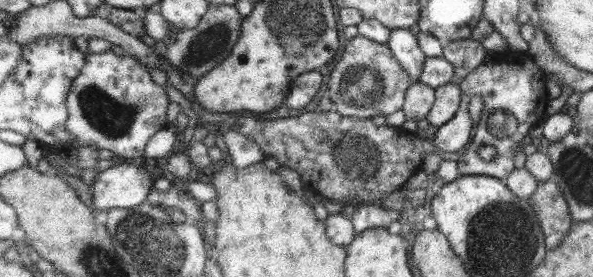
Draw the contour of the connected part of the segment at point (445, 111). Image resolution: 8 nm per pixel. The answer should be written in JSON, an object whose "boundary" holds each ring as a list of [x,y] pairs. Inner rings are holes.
{"boundary":[[[455,81],[435,87],[433,90],[435,98],[425,119],[431,126],[438,128],[444,126],[444,123],[454,117],[455,111],[459,107],[459,99],[462,92]]]}

